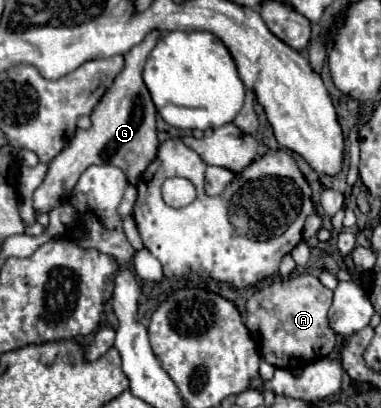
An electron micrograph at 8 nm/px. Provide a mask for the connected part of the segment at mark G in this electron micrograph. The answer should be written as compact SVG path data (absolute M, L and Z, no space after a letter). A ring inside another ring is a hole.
M158 30L150 32L138 46L134 46L124 56L124 68L116 76L114 84L108 88L108 92L100 98L96 108L90 114L92 126L88 130L78 130L70 144L48 164L48 172L44 182L34 190L34 212L50 212L54 206L58 206L76 186L76 180L80 174L92 166L92 164L114 164L124 170L128 182L132 186L138 184L142 172L148 168L148 164L156 158L158 152L158 136L156 136L156 108L152 104L150 92L142 80L142 68L156 46L156 40L162 34ZM134 154L134 162L130 162L126 156Z

